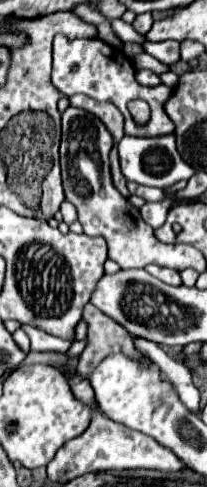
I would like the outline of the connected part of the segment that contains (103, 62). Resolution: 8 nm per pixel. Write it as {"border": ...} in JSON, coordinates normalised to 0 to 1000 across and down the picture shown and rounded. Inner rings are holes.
{"border":[[[275,70],[256,82],[251,119],[251,172],[280,179],[266,162],[295,152],[295,168],[324,168],[324,197],[391,189],[391,193],[420,193],[459,205],[556,209],[556,218],[604,238],[604,275],[633,275],[633,279],[787,279],[787,275],[836,271],[836,251],[787,226],[787,209],[826,197],[826,181],[787,177],[787,172],[768,172],[749,181],[671,177],[671,168],[652,164],[652,140],[643,140],[633,123],[575,99],[527,94],[527,90],[488,86],[478,78],[333,82],[324,74]],[[353,136],[382,136],[382,144],[353,144]],[[643,201],[710,205],[720,218],[729,218],[729,246],[691,259],[652,255],[652,246],[633,242],[633,234],[614,226],[614,209],[643,205]]]}

